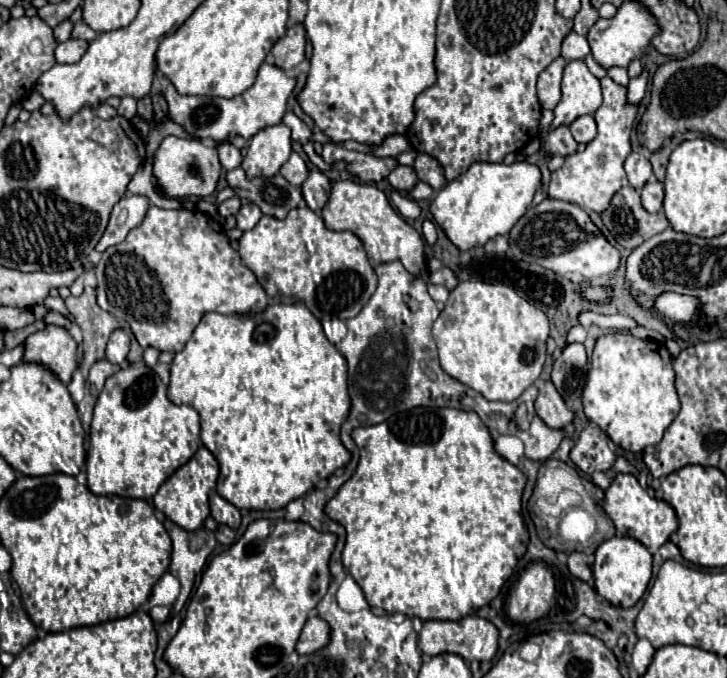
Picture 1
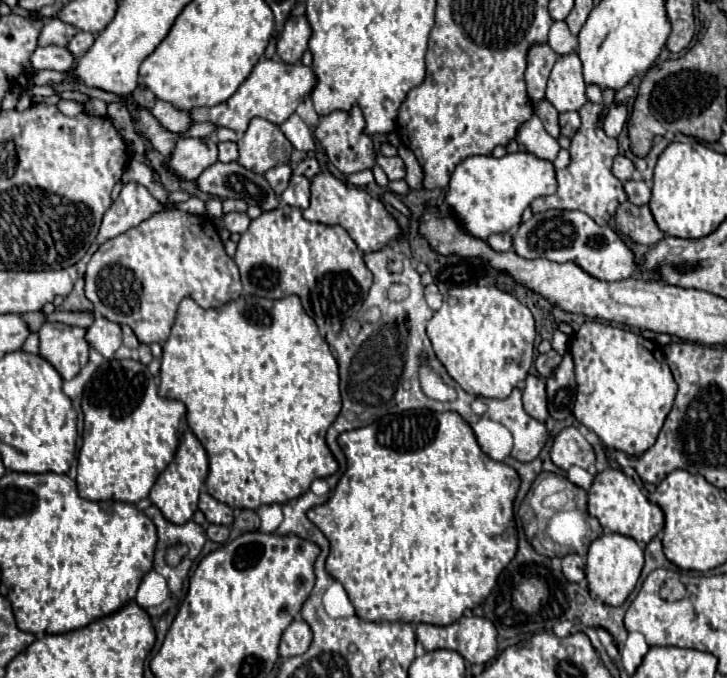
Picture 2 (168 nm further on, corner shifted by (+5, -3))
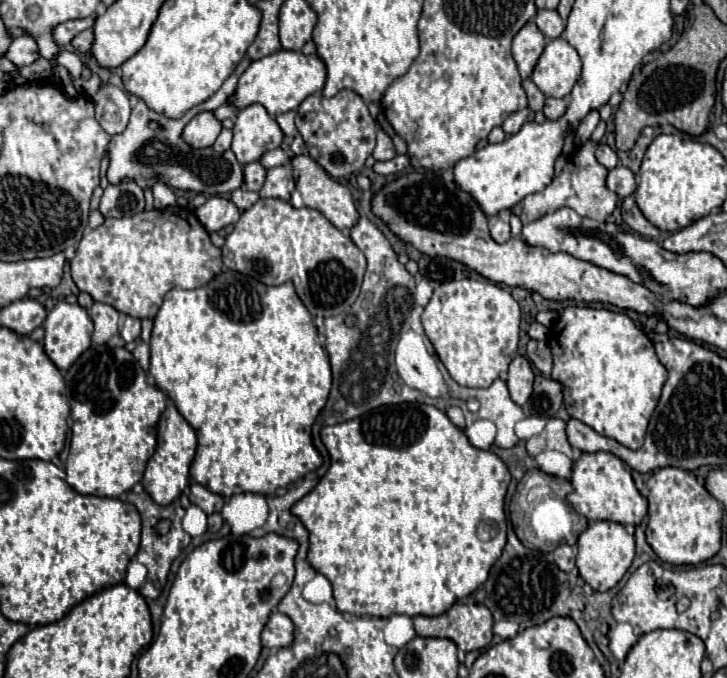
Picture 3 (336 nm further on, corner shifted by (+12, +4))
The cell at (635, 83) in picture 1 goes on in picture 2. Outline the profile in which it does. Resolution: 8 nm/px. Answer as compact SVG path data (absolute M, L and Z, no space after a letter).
M621 104L621 106L611 106L609 108L609 114L603 122L603 130L607 136L619 136L619 132L623 130L623 124L627 120L627 106Z

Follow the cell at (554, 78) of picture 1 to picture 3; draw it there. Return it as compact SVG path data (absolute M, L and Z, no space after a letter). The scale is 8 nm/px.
M528 21L512 41L512 55L518 65L520 77L528 79L546 47L546 37L540 33L534 21Z

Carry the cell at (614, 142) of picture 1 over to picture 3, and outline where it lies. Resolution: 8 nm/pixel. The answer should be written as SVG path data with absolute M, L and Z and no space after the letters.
M588 139L586 143L582 143L582 147L570 157L570 161L566 161L564 169L560 175L554 177L554 181L540 193L534 193L534 195L528 195L524 201L522 201L522 223L532 223L534 219L538 219L540 215L548 215L560 207L570 207L574 209L580 217L592 217L596 221L606 221L606 217L614 211L616 207L616 201L618 201L618 195L612 193L608 187L606 187L606 175L608 175L608 169L602 167L594 153L598 149L600 143Z

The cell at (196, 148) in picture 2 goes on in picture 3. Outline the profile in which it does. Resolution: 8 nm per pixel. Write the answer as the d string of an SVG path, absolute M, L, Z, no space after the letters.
M204 111L198 113L182 131L182 139L184 143L188 143L192 149L204 149L204 147L212 147L216 137L220 135L220 121L214 119L212 111Z

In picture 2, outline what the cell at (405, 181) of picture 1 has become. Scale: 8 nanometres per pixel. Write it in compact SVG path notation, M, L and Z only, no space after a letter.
M377 156L377 164L383 168L383 172L387 174L389 180L401 180L405 176L405 164L399 156L387 158L387 156Z

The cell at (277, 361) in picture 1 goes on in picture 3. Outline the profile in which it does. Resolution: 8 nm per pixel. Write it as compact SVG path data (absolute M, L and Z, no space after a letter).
M224 271L212 283L186 291L180 287L174 287L166 297L164 303L154 317L154 329L152 329L152 339L150 339L150 375L154 377L156 385L174 401L182 417L192 425L198 437L198 451L190 467L190 475L196 483L204 485L216 495L222 497L232 497L238 493L258 493L258 495L272 495L280 487L290 487L298 479L302 479L306 473L316 471L322 465L322 455L316 451L312 443L312 423L318 417L318 413L324 409L330 385L332 385L332 371L330 371L330 361L326 349L318 341L318 331L312 321L310 311L300 303L294 285L284 283L278 287L268 287L252 277L240 275L236 271Z

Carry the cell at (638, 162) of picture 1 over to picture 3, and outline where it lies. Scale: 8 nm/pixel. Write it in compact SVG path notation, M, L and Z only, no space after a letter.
M602 143L598 149L596 149L596 159L606 167L606 169L614 169L618 165L618 155L616 151L612 151L606 143Z

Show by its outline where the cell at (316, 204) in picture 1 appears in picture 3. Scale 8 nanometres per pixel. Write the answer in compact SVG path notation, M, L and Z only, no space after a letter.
M288 165L268 169L266 183L260 189L260 197L262 199L278 197L278 199L288 201L290 195L292 195L292 191L294 191L294 177L292 177L292 169Z

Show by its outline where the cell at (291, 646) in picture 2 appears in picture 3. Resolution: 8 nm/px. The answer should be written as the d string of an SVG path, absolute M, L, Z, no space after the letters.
M272 611L264 631L262 631L262 645L270 647L270 649L280 649L280 647L288 647L294 639L294 627L292 627L292 619L288 619L288 615L280 613L280 611Z

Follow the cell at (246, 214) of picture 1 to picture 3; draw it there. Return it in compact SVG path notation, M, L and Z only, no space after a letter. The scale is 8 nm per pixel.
M210 197L202 207L196 209L196 217L208 231L220 231L226 225L236 223L240 217L240 211L230 199Z

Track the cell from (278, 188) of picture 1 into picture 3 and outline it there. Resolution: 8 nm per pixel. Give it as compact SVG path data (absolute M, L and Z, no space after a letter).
M244 57L240 61L240 65L236 67L234 75L224 81L224 85L218 93L214 93L208 101L188 109L180 119L170 119L166 115L160 115L160 113L148 109L144 101L138 101L132 107L132 115L130 115L130 123L128 123L126 131L120 135L114 135L112 137L114 145L110 143L110 147L108 147L108 153L110 153L110 167L106 173L108 181L120 183L122 179L134 179L142 189L152 187L156 181L162 181L168 187L182 189L182 191L196 191L196 193L204 193L204 195L226 195L234 189L240 189L244 185L244 171L242 171L242 165L232 155L232 151L224 151L224 153L216 153L214 149L192 151L180 139L180 131L202 109L216 109L218 105L222 105L226 101L226 97L234 91L238 75L248 65L250 65L250 59Z

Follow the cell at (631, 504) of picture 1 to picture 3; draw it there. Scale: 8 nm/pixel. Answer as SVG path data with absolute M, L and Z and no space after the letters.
M604 451L584 453L578 461L574 461L570 483L574 491L568 495L568 501L588 521L614 521L622 525L640 525L648 515L646 497L638 493L630 471L612 453Z

